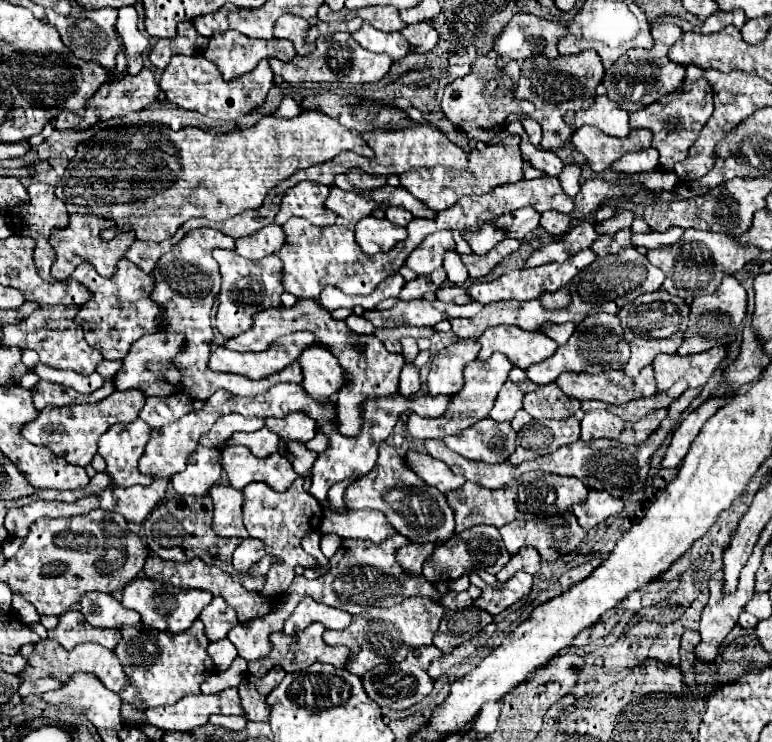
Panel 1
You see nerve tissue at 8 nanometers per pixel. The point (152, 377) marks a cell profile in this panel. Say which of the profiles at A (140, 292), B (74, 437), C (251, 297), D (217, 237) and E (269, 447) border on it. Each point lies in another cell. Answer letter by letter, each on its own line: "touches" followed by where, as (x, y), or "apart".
A: touches (138, 339)
B: touches (132, 388)
C: apart
D: touches (177, 354)
E: apart

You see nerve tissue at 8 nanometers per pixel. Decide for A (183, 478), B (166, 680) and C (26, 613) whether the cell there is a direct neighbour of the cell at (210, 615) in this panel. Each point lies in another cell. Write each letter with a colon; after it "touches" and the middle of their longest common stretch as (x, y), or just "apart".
A: apart
B: touches (204, 629)
C: apart

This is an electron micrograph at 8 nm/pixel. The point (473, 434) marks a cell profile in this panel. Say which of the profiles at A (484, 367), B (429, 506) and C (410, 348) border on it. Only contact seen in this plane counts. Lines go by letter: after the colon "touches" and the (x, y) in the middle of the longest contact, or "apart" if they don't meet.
A: touches (466, 427)
B: apart
C: apart

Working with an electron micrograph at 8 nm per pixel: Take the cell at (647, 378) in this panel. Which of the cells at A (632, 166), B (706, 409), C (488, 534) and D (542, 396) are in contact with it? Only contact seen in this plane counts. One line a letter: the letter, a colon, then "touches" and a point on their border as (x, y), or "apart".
A: apart
B: apart
C: apart
D: touches (565, 394)

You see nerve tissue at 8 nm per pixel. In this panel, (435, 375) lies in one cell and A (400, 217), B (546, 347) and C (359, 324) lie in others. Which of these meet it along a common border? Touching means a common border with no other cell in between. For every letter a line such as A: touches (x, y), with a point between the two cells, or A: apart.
A: apart
B: touches (479, 349)
C: apart

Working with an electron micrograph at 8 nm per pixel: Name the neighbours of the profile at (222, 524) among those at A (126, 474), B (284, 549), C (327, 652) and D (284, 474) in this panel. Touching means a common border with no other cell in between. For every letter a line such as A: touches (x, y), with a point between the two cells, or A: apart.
A: apart
B: touches (243, 515)
C: apart
D: touches (234, 488)

